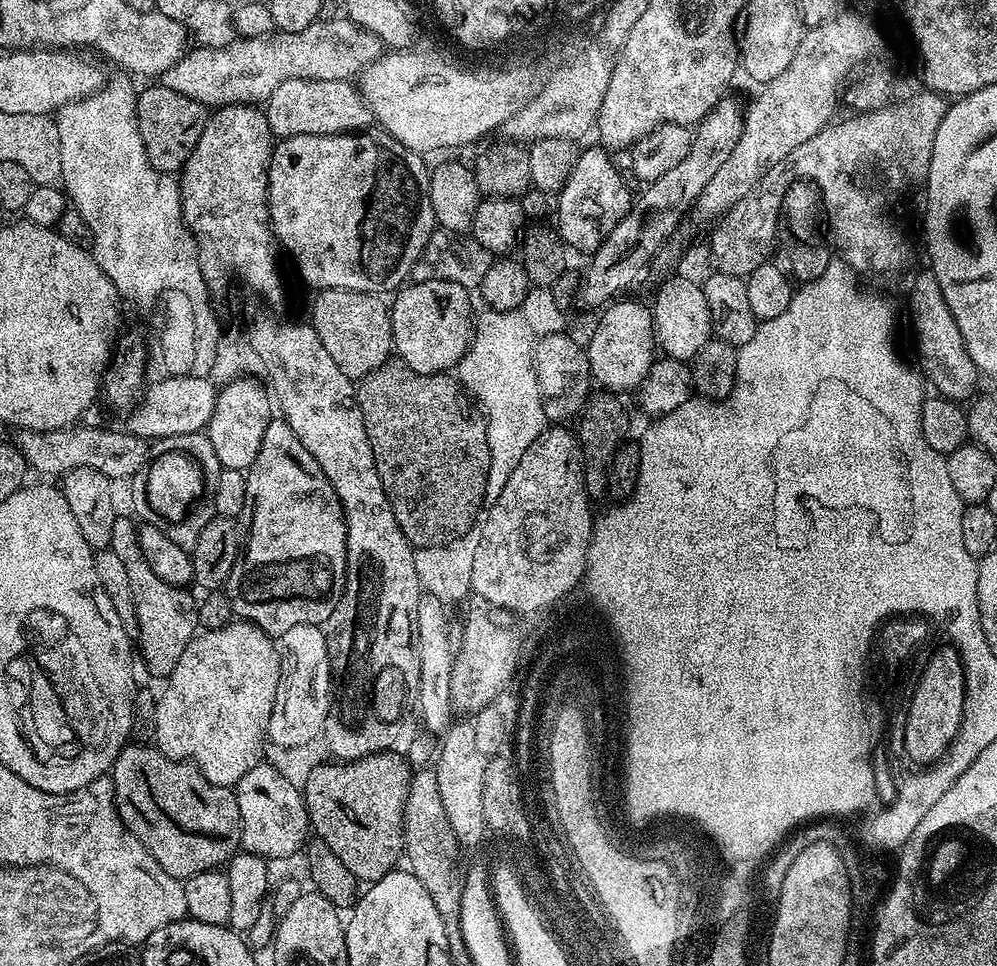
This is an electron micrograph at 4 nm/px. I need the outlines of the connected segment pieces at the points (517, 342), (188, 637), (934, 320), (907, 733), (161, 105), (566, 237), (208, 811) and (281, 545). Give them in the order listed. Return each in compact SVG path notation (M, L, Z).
M484 310L481 316L479 313L474 320L474 331L466 354L454 369L463 391L467 395L469 392L484 407L483 419L486 421L490 452L486 482L489 501L496 500L498 494L502 494L502 486L506 486L514 466L518 466L518 458L526 454L530 442L534 442L534 438L538 438L546 427L542 398L538 394L538 382L534 378L532 365L532 324L522 313L520 310Z
M117 515L114 531L110 534L112 539L110 547L114 554L118 554L118 559L123 563L126 574L130 577L130 594L133 604L136 605L135 635L140 636L140 644L138 640L139 659L140 656L144 659L144 668L150 675L166 678L174 670L174 666L178 666L178 658L182 658L182 650L186 650L186 646L192 642L192 637L197 635L200 622L198 600L191 591L188 591L184 596L160 596L160 592L168 592L168 590L162 590L162 586L160 586L162 578L158 578L158 574L154 574L154 570L150 570L150 566L146 566L146 558L142 554L138 542L137 521L131 515L128 516Z
M924 270L913 278L908 292L908 312L912 315L912 332L916 335L916 352L920 355L918 368L923 379L936 387L933 388L935 395L957 402L971 401L978 392L976 363L970 358L970 350L966 350L962 330L958 330L958 322L954 314L950 314L950 306L946 306L942 286L938 286L938 278L931 270Z
M951 644L937 645L927 660L926 666L921 669L920 676L913 688L908 703L910 706L904 724L904 750L907 756L918 766L928 766L939 760L952 744L953 738L960 728L961 715L964 713L965 676L964 664L961 662L960 652Z
M161 82L149 84L152 84L149 88L139 89L136 98L138 134L142 134L142 146L146 146L146 158L150 158L150 166L159 172L176 174L190 158L198 138L202 138L202 130L210 112L194 98L170 90Z
M603 147L588 148L579 153L576 158L576 165L564 187L558 193L560 205L554 208L556 216L555 227L558 235L569 249L577 248L580 252L591 254L598 246L622 222L622 218L632 209L634 192L628 189L626 181L620 177L618 169L612 165L612 160Z
M129 742L112 761L110 775L116 787L116 813L121 822L175 880L183 882L194 874L219 869L241 851L240 811L235 791L210 782L191 763L163 756L155 746Z
M283 418L268 421L266 434L262 434L262 446L258 446L258 454L246 469L246 475L252 521L248 524L248 536L246 532L242 551L226 585L233 613L241 621L258 625L273 638L286 634L286 630L294 626L327 624L344 595L344 582L348 575L348 527L344 521L344 507L334 486L330 486L314 454L298 442L298 434L290 430Z

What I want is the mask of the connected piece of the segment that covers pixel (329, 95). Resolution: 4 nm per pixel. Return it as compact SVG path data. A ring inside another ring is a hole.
M294 78L284 81L277 86L266 103L266 115L268 125L273 137L301 136L302 134L314 134L315 136L339 136L352 134L357 130L364 130L367 124L373 123L372 111L364 103L359 87L352 80L307 80L306 78Z

